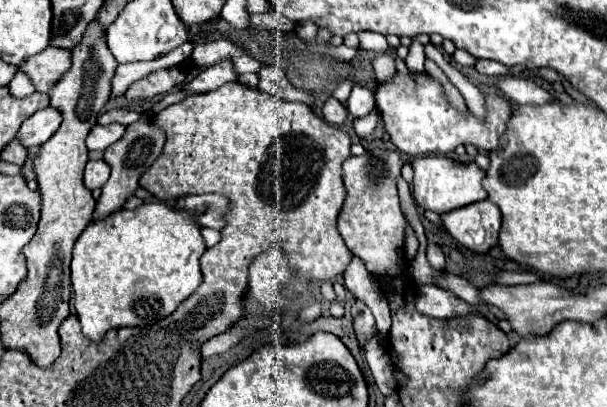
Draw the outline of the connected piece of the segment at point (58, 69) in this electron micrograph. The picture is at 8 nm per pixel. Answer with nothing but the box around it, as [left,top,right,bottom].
[17,46,71,92]

